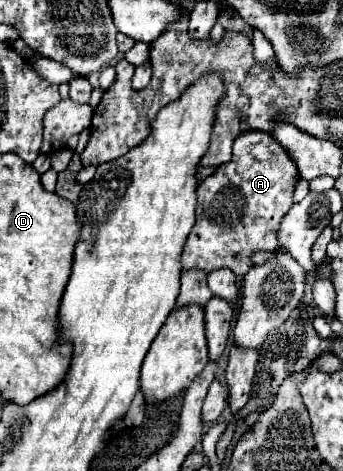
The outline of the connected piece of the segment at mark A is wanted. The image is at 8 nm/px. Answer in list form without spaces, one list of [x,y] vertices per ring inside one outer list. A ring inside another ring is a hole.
[[[246,132],[234,142],[232,160],[216,168],[216,172],[198,186],[196,224],[182,252],[184,270],[220,270],[230,268],[244,276],[250,270],[250,254],[254,250],[278,248],[278,228],[290,210],[292,192],[298,182],[298,170],[290,154],[266,132]]]

